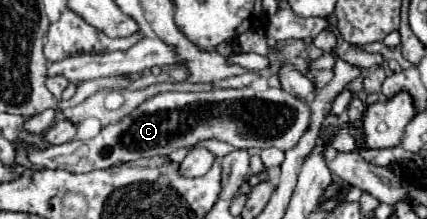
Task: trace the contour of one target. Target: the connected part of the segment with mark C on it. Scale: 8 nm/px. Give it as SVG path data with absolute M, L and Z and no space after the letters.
M244 87L244 89L212 89L206 93L160 93L152 97L150 101L142 103L132 115L128 115L120 123L104 127L100 135L94 137L92 141L68 141L62 145L50 145L44 151L28 147L28 151L30 151L30 161L40 169L64 169L70 173L90 173L96 169L108 169L116 163L168 155L180 147L192 149L200 141L206 141L206 139L218 139L218 141L234 145L236 149L276 147L282 151L288 151L298 143L300 135L308 127L308 121L310 121L308 103L302 103L300 99L286 93L284 89L274 89L274 87L268 87L266 91L254 91L250 87Z

